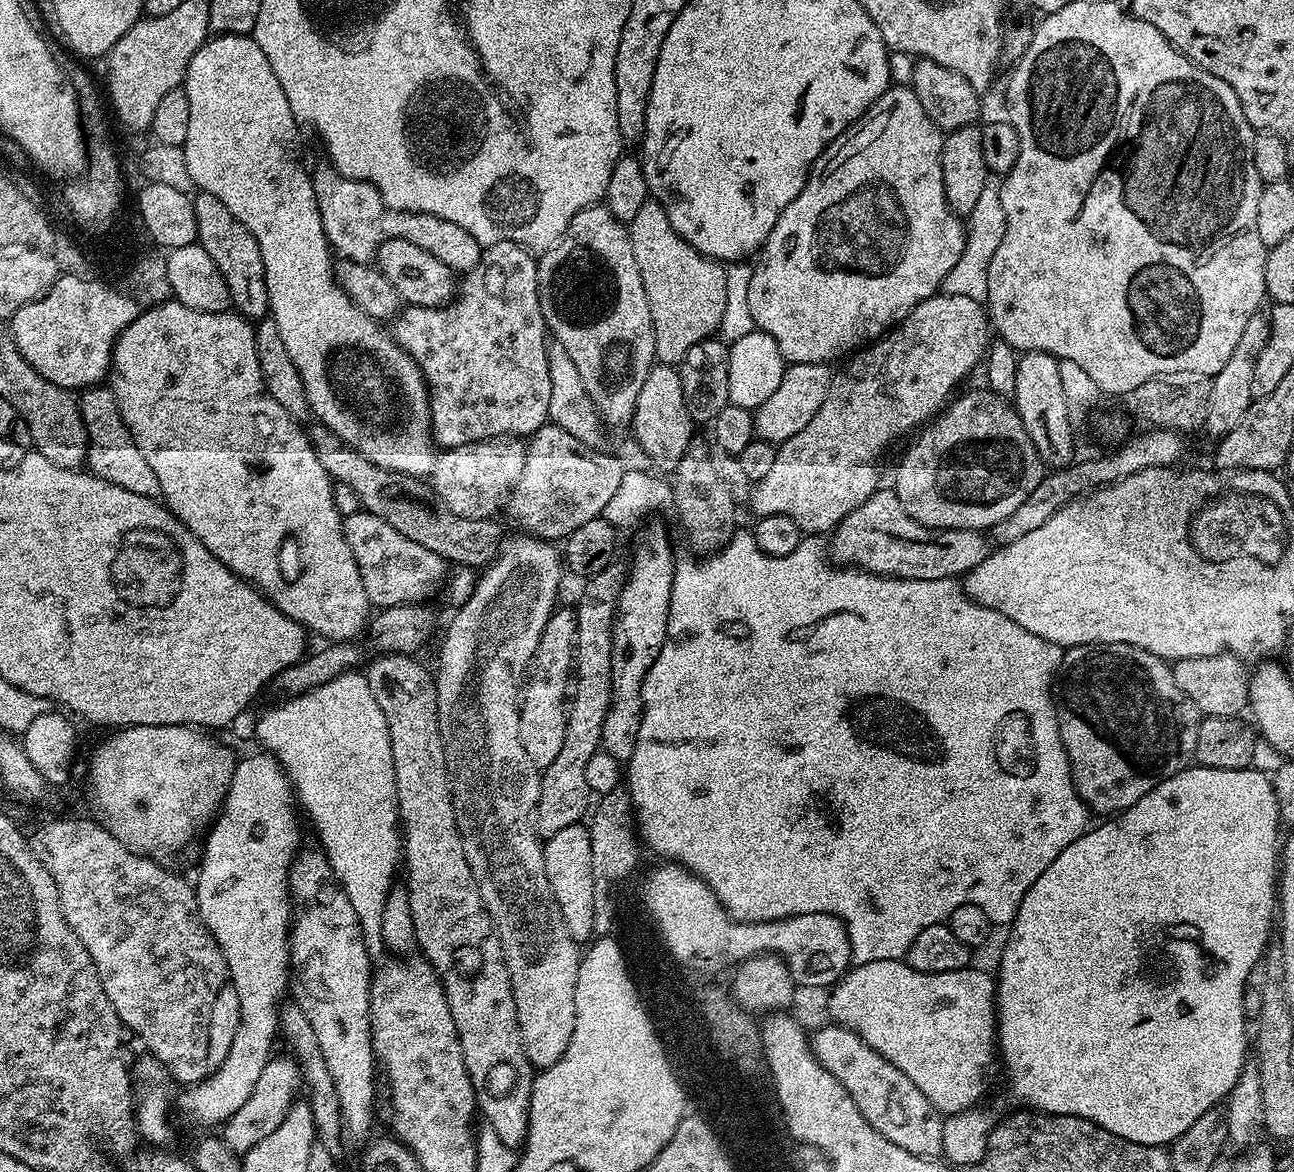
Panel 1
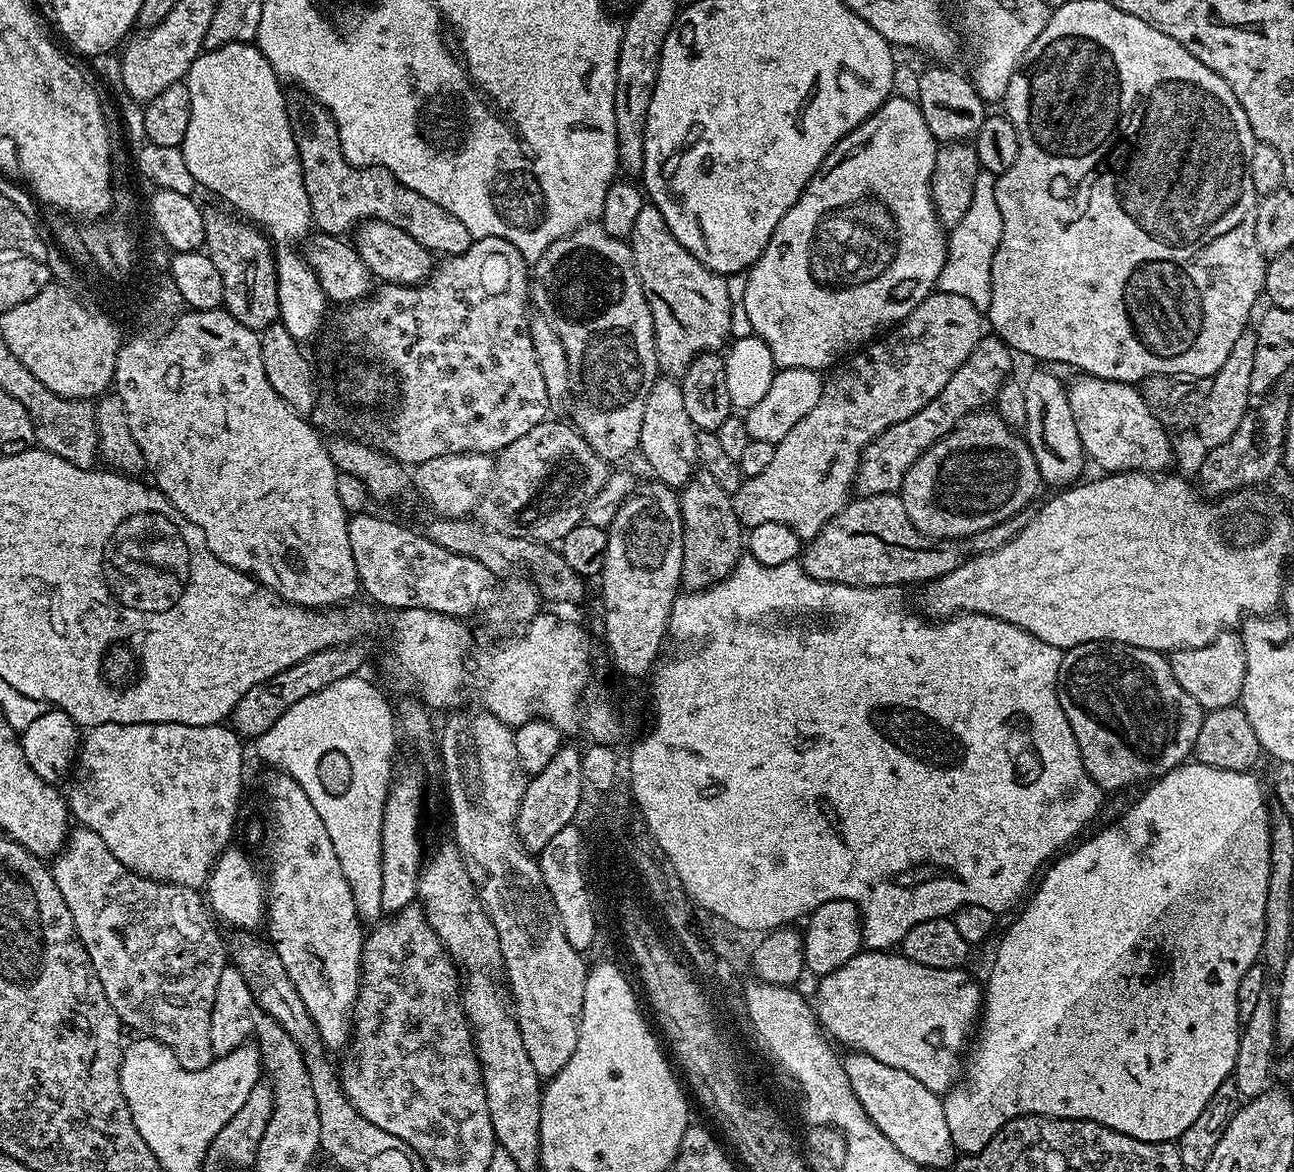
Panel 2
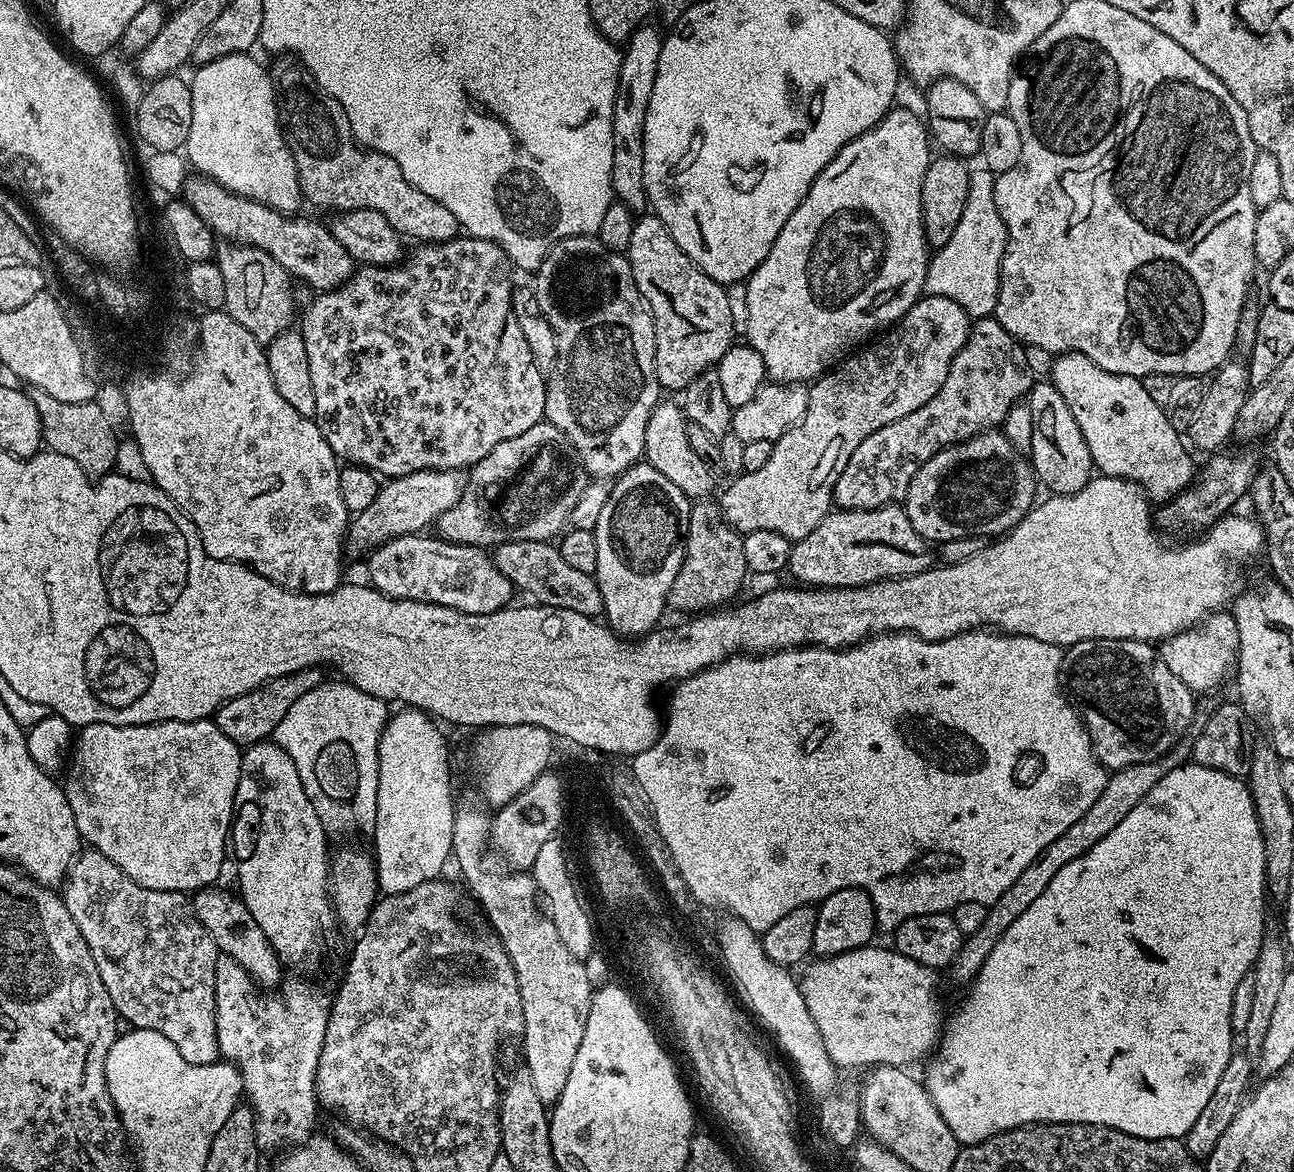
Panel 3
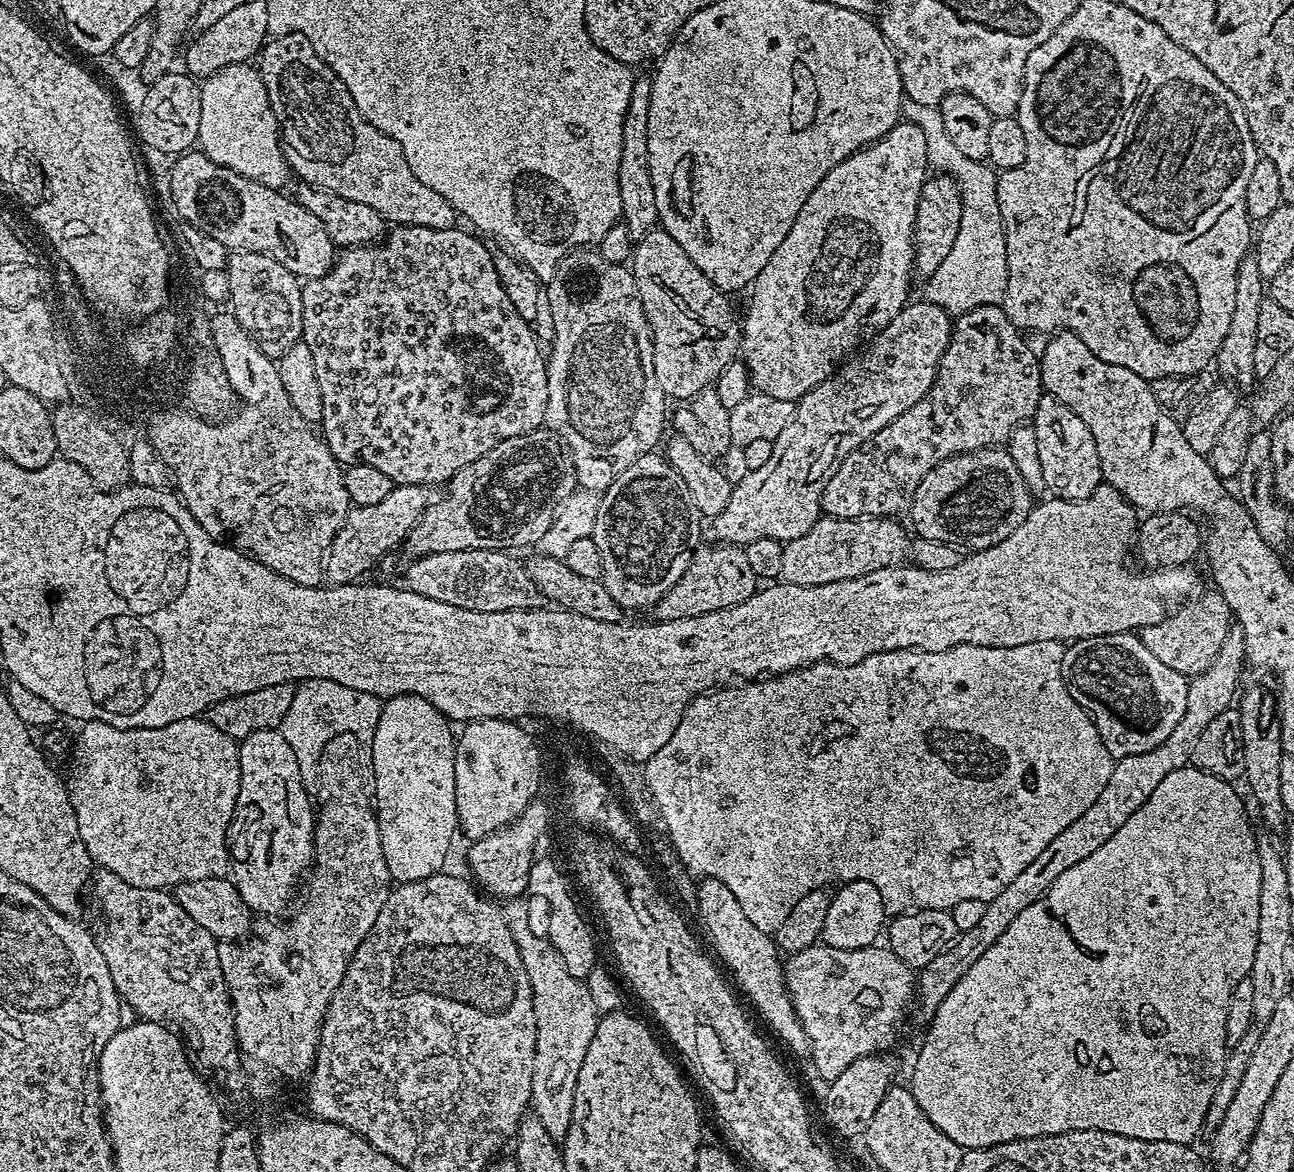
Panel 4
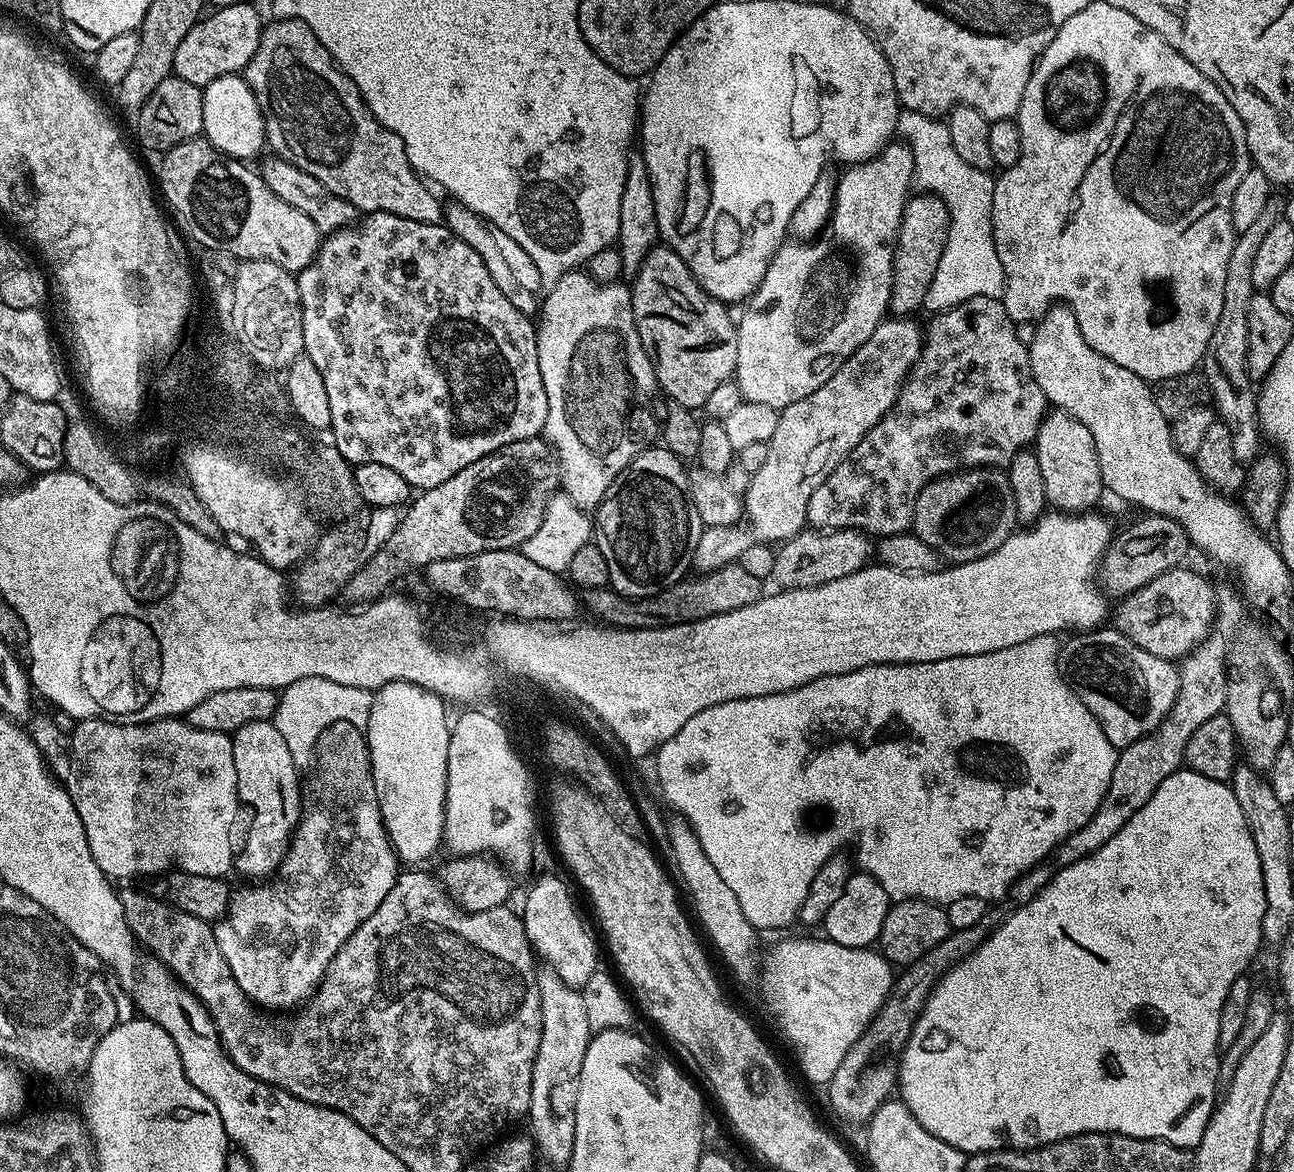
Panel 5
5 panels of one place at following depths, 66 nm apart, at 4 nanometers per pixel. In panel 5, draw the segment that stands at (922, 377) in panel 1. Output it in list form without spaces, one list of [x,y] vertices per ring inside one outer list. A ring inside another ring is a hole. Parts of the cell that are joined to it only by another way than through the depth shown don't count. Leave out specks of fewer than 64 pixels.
[[[907,316],[886,318],[876,327],[874,334],[866,338],[861,348],[841,366],[830,378],[830,382],[822,382],[814,394],[806,394],[798,402],[786,406],[780,412],[778,427],[768,440],[769,453],[766,462],[759,467],[758,472],[752,474],[749,486],[742,493],[742,516],[735,524],[704,528],[698,538],[698,546],[692,555],[692,563],[697,569],[712,572],[726,564],[739,561],[742,550],[755,544],[775,545],[797,536],[805,531],[808,524],[808,507],[810,498],[814,498],[814,490],[818,490],[820,481],[826,479],[839,464],[848,457],[862,442],[864,435],[891,412],[904,387],[911,371],[920,359],[920,351],[925,346],[926,336],[915,324],[915,319]]]

